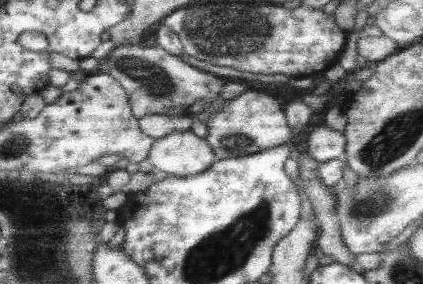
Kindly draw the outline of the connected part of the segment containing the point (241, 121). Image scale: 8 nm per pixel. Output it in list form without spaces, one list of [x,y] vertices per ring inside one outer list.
[[[258,88],[228,101],[206,122],[207,144],[211,147],[216,160],[224,157],[254,155],[271,148],[284,146],[292,139],[292,129],[287,123],[284,104],[275,95]]]

